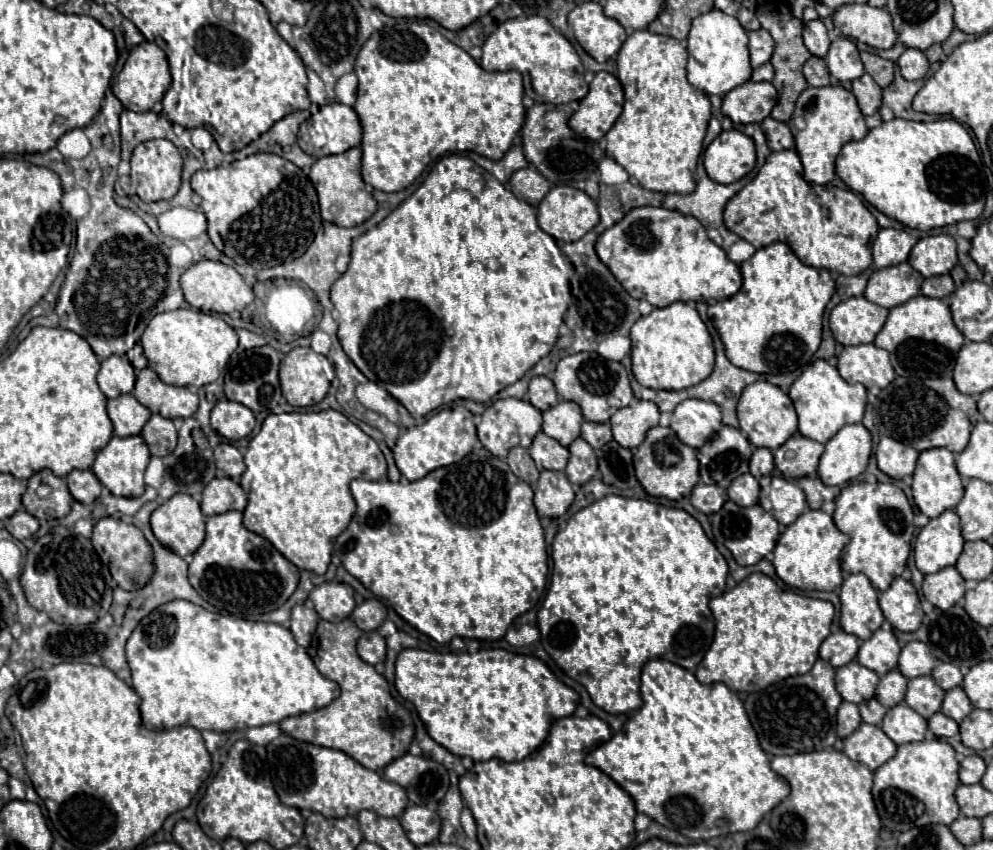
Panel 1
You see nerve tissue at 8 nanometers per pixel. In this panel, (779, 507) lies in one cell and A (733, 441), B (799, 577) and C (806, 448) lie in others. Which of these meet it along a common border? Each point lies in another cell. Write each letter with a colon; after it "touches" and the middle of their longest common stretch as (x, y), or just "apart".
A: apart
B: touches (796, 519)
C: touches (788, 478)

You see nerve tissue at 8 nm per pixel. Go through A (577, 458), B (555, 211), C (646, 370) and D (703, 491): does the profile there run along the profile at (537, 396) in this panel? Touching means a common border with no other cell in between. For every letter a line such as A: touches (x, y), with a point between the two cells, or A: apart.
A: apart
B: apart
C: apart
D: apart

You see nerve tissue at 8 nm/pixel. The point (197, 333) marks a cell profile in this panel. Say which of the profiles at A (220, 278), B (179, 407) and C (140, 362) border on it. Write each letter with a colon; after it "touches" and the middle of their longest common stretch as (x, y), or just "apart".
A: touches (205, 311)
B: touches (169, 383)
C: touches (144, 353)

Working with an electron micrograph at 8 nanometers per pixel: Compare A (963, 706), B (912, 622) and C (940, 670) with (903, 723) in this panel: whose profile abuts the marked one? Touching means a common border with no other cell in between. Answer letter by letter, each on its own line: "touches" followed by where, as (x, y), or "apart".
A: apart
B: apart
C: apart

